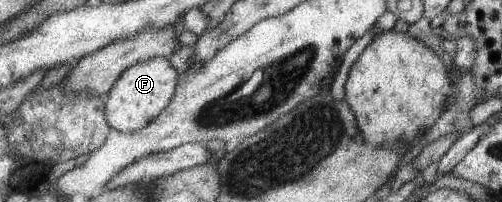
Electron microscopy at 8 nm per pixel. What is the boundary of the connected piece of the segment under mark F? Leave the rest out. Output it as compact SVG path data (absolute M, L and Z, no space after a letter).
M155 57L148 61L141 61L128 68L112 88L106 99L107 120L112 129L122 133L134 133L148 127L172 103L179 86L178 70L172 66L170 57Z

